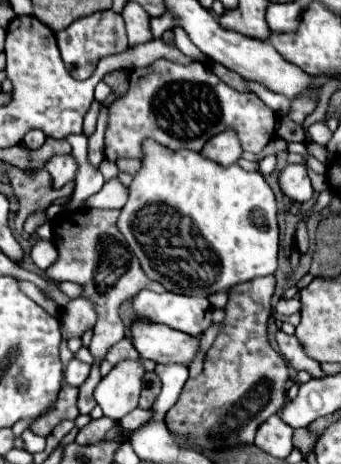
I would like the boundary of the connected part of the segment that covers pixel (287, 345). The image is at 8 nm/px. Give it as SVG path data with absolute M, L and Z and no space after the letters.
M283 331L277 333L277 345L279 345L279 353L281 357L293 367L293 369L305 369L311 373L313 379L323 379L325 373L321 371L321 365L311 361L311 357L305 355L303 347L299 347L299 341L295 339L295 335L285 335Z

